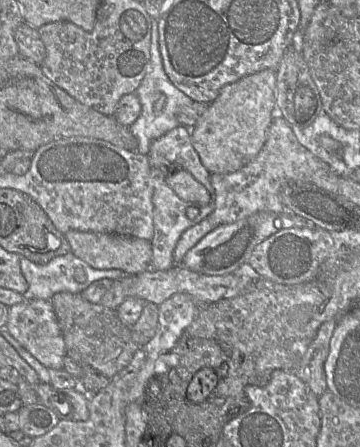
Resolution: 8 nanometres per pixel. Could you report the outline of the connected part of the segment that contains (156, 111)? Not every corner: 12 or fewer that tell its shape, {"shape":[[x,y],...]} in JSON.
{"shape":[[154,18],[148,71],[135,91],[141,114],[129,126],[138,153],[181,125],[193,99],[168,78]]}

